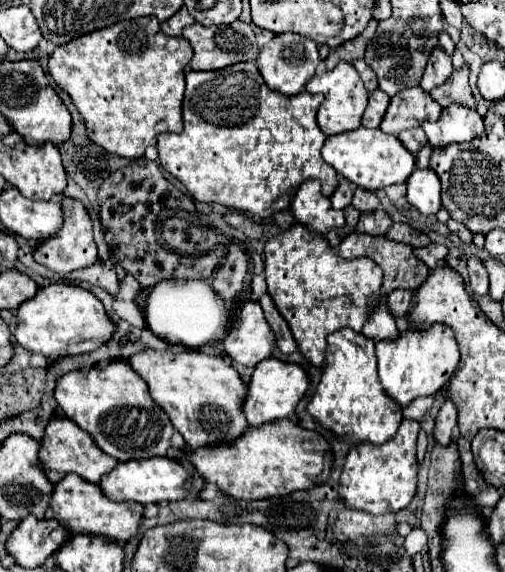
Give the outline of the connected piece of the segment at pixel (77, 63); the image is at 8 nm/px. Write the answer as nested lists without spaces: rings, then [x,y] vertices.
[[[140,17],[98,29],[96,33],[88,33],[68,45],[56,47],[48,59],[48,71],[80,111],[88,139],[104,147],[108,153],[132,159],[142,157],[146,147],[156,145],[156,135],[182,131],[184,69],[190,59],[192,47],[184,37],[168,37],[162,33],[156,17]]]

